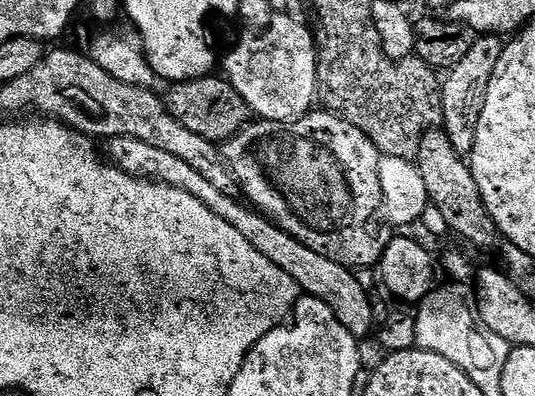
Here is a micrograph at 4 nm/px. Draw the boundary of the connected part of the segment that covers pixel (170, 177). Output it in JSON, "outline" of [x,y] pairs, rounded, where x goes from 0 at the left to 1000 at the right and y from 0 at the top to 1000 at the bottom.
{"outline":[[[211,348],[198,361],[198,369],[200,389],[207,396],[202,402],[236,439],[247,439],[250,449],[280,449],[293,460],[307,460],[323,475],[338,475],[342,485],[353,485],[353,495],[368,495],[368,505],[376,505],[383,525],[413,545],[413,556],[436,566],[436,576],[443,576],[443,586],[450,586],[450,596],[458,596],[458,606],[465,606],[465,616],[473,616],[473,626],[480,626],[480,636],[488,636],[495,657],[518,667],[518,677],[525,677],[533,697],[546,702],[572,750],[591,753],[615,768],[622,798],[637,808],[641,826],[662,854],[677,859],[695,841],[701,785],[697,753],[686,745],[684,727],[671,715],[671,702],[664,694],[669,689],[658,674],[639,672],[585,636],[585,626],[540,596],[540,586],[527,581],[516,561],[492,548],[482,530],[456,515],[445,497],[439,503],[439,495],[413,485],[413,475],[391,465],[391,455],[383,455],[376,434],[366,434],[353,414],[346,414],[338,394],[301,384],[301,374],[286,374],[286,364],[271,364],[264,354],[247,348]]]}

